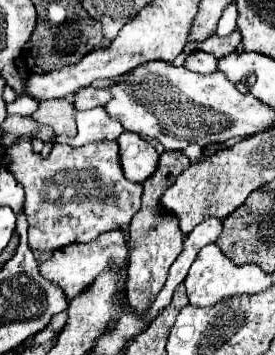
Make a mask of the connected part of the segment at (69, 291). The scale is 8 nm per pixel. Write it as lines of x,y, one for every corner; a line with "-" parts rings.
111,230
107,234
101,234
95,242
87,242
87,244
75,244
75,246
63,246
59,250
55,250
51,254
51,258
47,258
45,262
39,264
39,272
41,276
45,276
49,282
57,284
63,288
63,292
69,298
75,298
75,294
79,294
83,288
87,288
95,276
105,270
109,266
109,258
113,258
117,264
127,264
127,242
125,242
125,234
123,230

